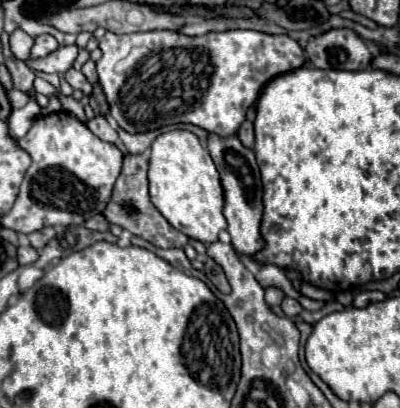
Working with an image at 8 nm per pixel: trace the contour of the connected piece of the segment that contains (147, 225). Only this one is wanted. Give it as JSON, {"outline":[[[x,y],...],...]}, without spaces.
{"outline":[[[133,153],[123,155],[123,169],[121,169],[121,175],[119,175],[115,187],[113,187],[113,195],[103,211],[103,217],[107,219],[107,223],[119,225],[119,227],[127,229],[129,233],[147,239],[155,247],[161,247],[161,249],[185,247],[189,243],[189,237],[185,233],[177,231],[175,227],[171,227],[167,223],[167,219],[157,211],[157,207],[149,199],[147,167],[149,167],[149,161],[145,155],[133,155]]]}

